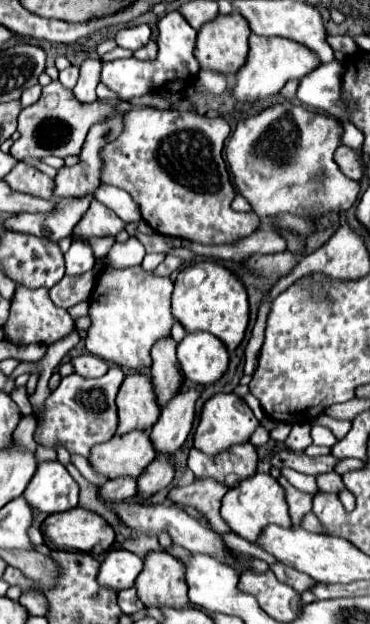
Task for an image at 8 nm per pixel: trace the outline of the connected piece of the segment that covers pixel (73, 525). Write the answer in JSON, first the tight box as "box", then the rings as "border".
{"box":[43,507,115,555],"border":[[[75,507],[67,513],[49,515],[43,521],[45,543],[51,549],[103,555],[115,541],[113,527],[93,511]]]}

